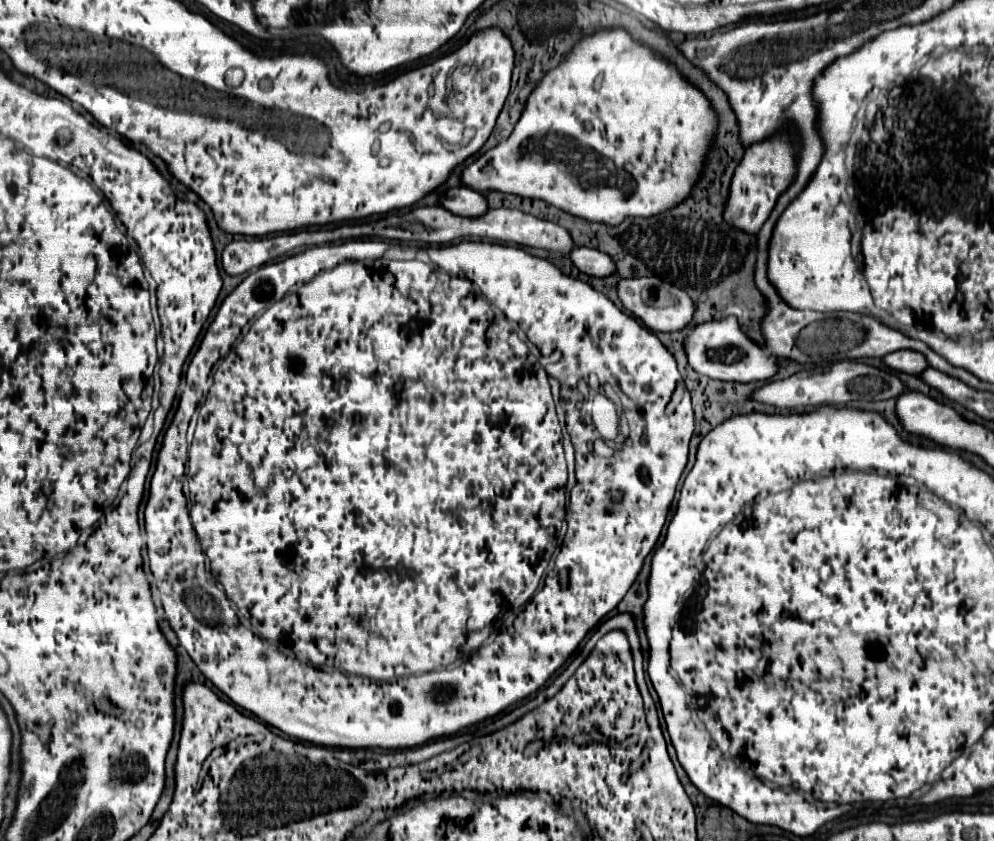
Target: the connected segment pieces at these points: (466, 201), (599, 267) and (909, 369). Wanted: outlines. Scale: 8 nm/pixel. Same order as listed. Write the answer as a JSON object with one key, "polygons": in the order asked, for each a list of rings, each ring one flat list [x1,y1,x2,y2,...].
{"polygons":[[[450,188,440,194,440,206,446,210,458,214,458,216,482,216,482,212,488,208,486,198,470,188]],[[578,246,578,248,574,248,574,252,568,254,568,258,580,272,584,272,588,276,608,276,614,272,612,258,594,248]],[[912,350,890,352,882,358,882,362,884,362,884,366,888,366,896,372,904,372,904,374,918,374,928,366,924,356,918,352,912,352]]]}

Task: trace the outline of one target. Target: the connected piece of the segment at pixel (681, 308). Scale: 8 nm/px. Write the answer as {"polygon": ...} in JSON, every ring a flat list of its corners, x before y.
{"polygon":[[642,276,642,278,620,278,616,286,618,298,622,306,640,322,644,322,650,330,656,332,674,332,684,328,694,312,694,302,688,298,688,294,656,276]]}

